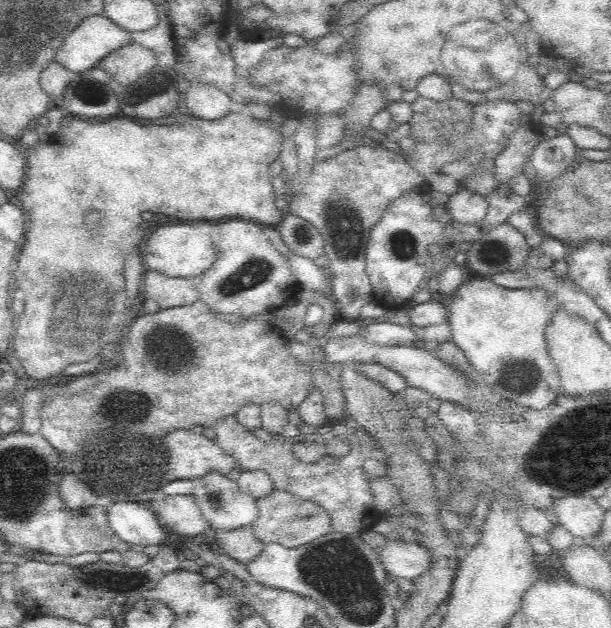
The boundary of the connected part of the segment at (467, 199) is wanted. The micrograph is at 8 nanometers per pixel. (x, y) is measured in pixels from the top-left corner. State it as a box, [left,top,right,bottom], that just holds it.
[446,185,488,223]

